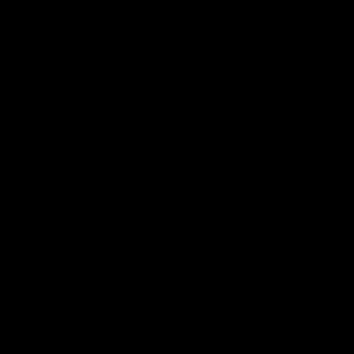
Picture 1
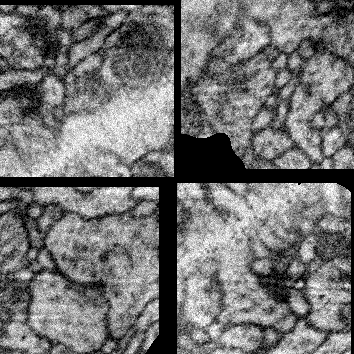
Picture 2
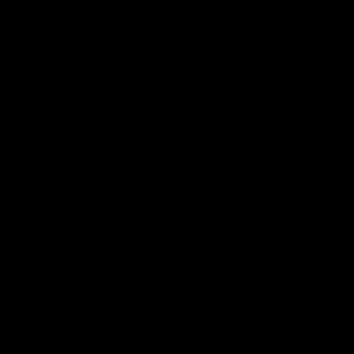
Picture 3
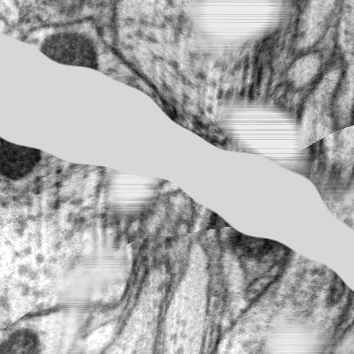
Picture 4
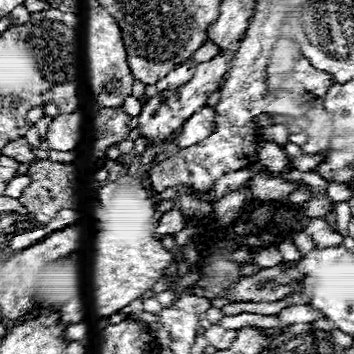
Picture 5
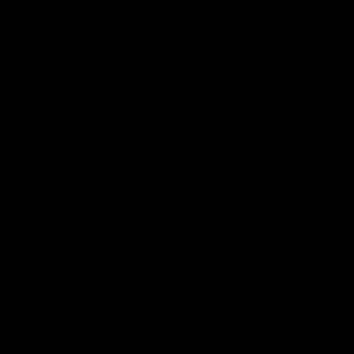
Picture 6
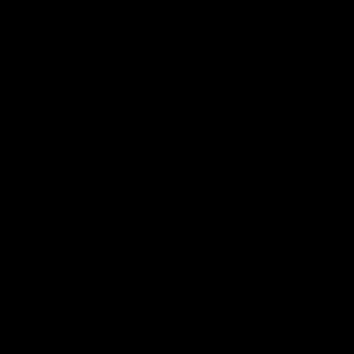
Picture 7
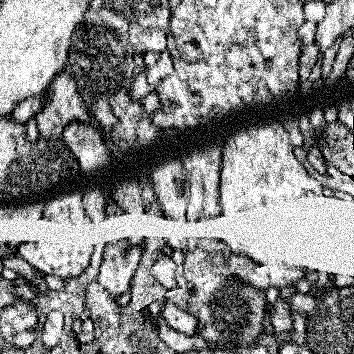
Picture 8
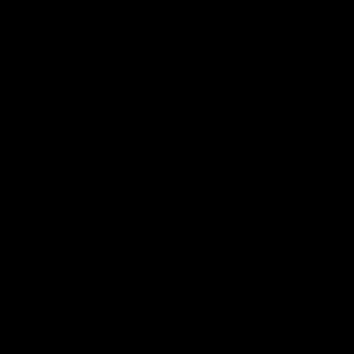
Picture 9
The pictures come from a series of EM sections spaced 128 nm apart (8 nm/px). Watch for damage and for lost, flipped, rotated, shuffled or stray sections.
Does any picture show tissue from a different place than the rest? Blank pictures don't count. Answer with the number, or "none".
4

